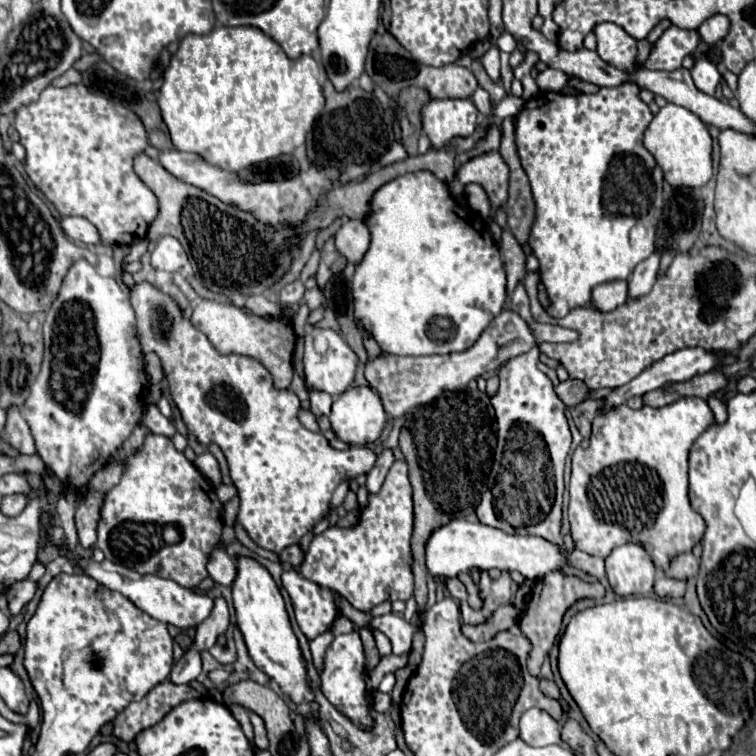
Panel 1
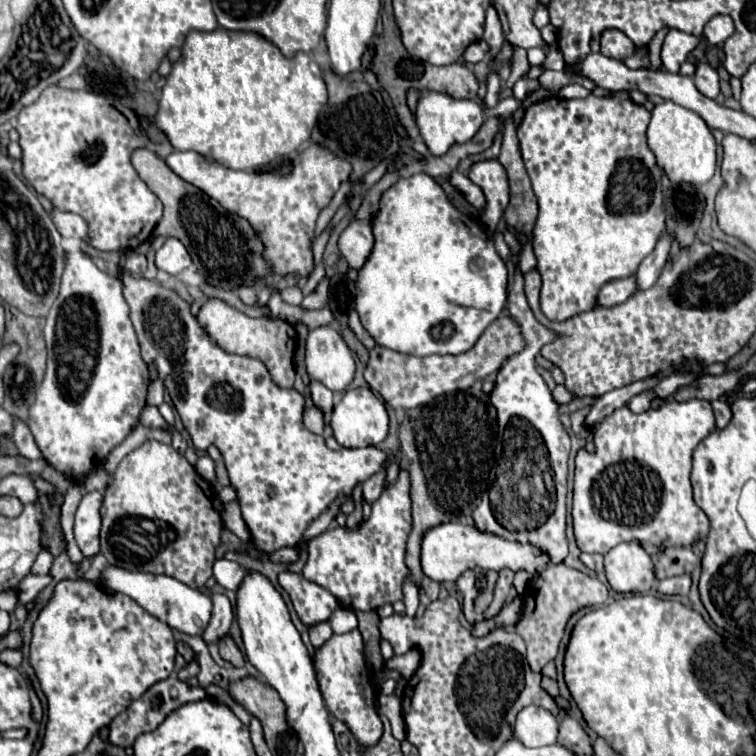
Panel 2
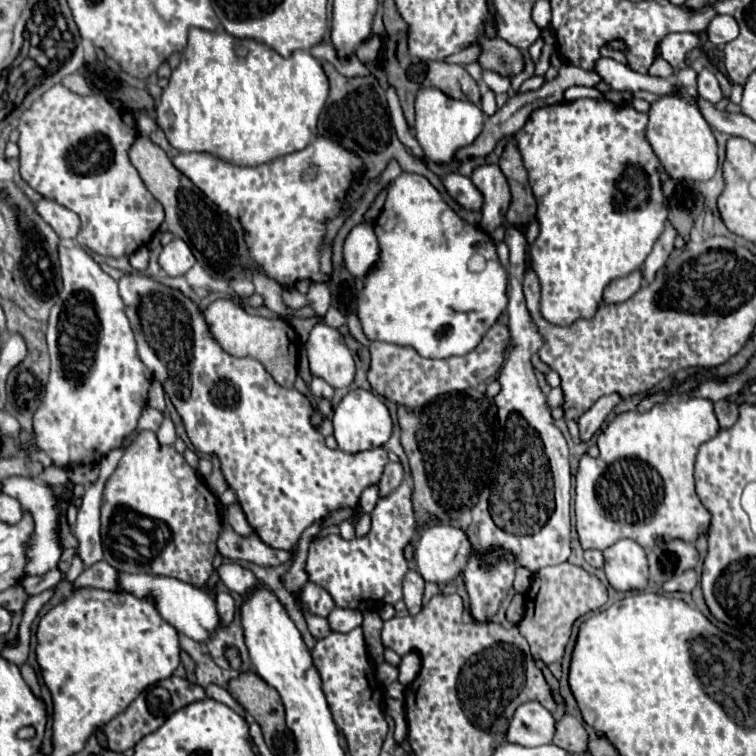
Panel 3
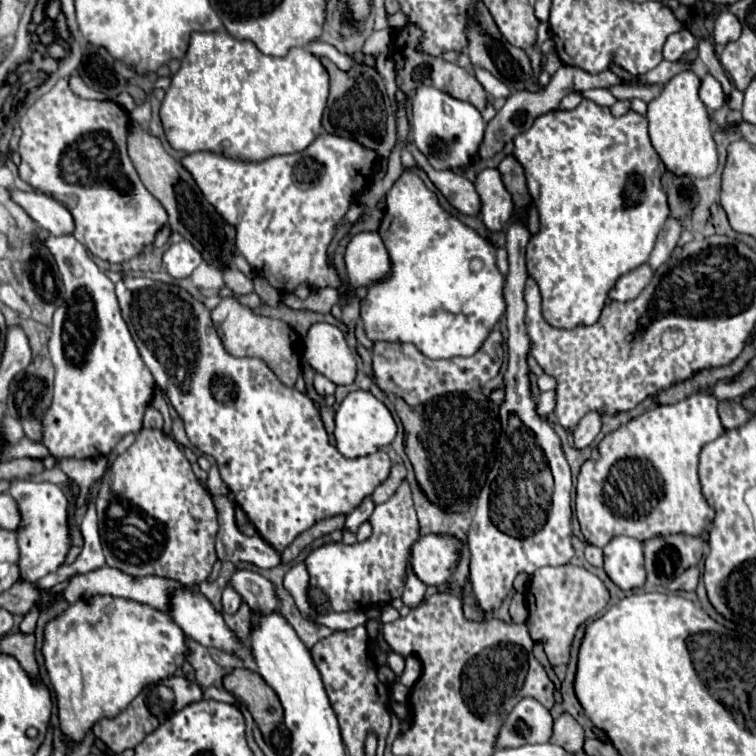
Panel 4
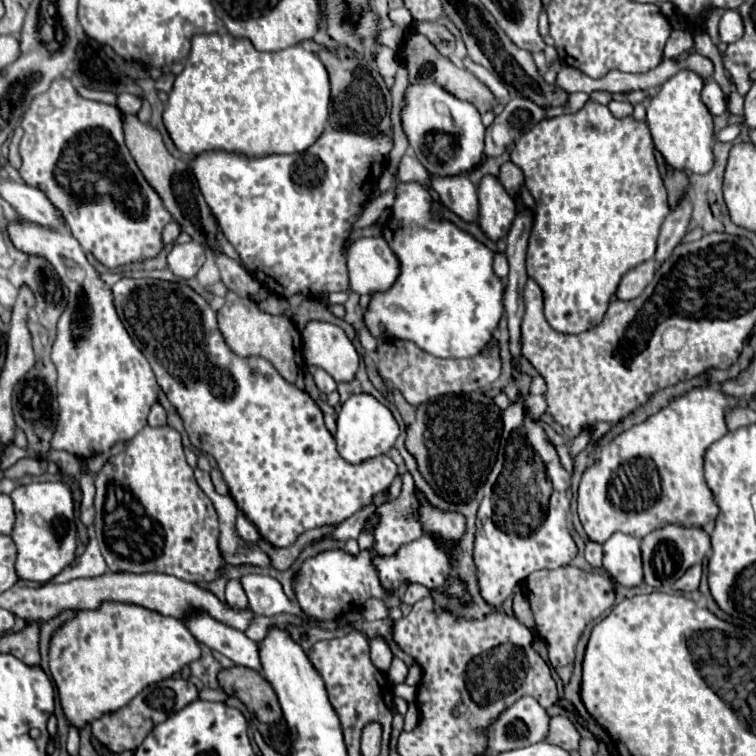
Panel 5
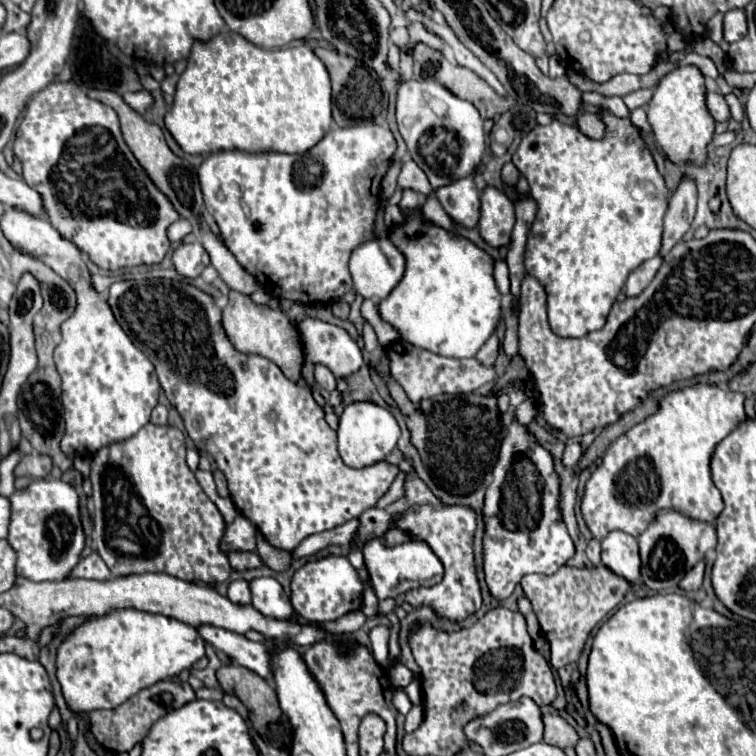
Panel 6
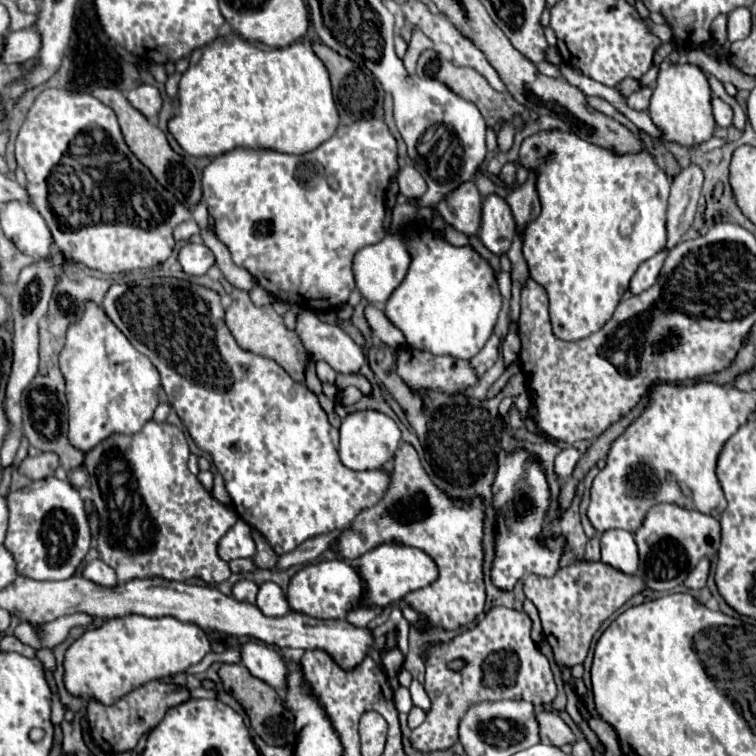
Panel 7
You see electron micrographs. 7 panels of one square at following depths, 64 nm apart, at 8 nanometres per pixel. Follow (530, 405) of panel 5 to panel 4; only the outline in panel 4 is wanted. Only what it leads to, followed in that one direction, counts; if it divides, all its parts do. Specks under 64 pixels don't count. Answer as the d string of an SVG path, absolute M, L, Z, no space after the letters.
M554 392L538 394L536 396L536 412L540 412L540 416L546 416L552 410L554 410Z

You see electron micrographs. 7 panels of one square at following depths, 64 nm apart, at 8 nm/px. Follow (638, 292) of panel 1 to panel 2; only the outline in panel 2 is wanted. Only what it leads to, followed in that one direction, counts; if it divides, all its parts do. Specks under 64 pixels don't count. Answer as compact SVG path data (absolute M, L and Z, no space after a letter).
M668 232L662 234L662 238L658 240L654 252L650 256L646 256L642 260L642 264L638 266L636 270L636 282L638 282L638 288L640 290L646 290L650 286L656 284L666 260L668 260L668 254L670 254L670 244L672 244L672 236L668 236Z

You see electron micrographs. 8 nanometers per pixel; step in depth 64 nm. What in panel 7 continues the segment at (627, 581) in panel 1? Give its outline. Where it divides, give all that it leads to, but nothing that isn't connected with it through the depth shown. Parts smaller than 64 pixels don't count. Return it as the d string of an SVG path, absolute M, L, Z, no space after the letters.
M608 530L600 536L600 542L602 542L602 562L626 574L636 574L638 552L632 532Z

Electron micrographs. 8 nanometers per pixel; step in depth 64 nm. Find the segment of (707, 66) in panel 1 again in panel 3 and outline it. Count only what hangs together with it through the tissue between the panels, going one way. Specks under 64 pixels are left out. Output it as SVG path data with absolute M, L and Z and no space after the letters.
M704 68L704 70L698 74L698 94L700 94L700 98L708 100L710 104L718 104L718 102L724 98L716 76L714 76L708 68Z

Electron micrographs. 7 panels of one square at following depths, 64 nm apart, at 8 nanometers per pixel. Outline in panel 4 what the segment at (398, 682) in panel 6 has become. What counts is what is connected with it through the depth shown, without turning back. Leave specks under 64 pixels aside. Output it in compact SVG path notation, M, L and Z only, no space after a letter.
M388 652L388 666L400 678L400 674L404 672L404 658L400 654L396 654L396 652Z

